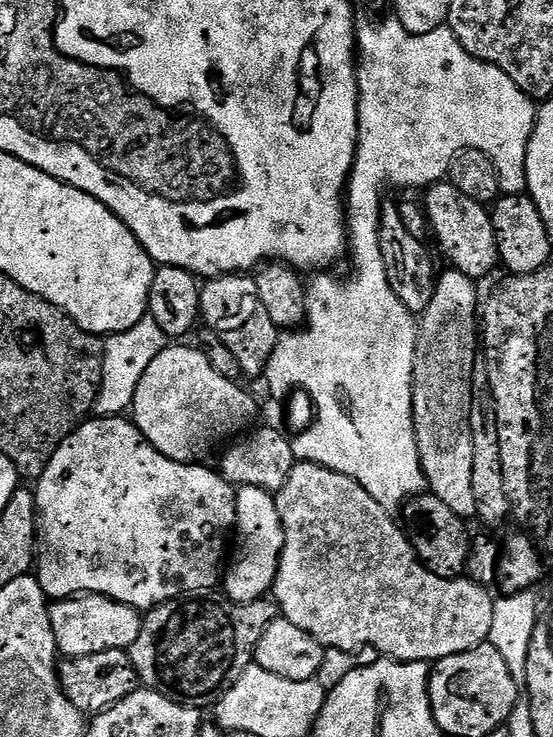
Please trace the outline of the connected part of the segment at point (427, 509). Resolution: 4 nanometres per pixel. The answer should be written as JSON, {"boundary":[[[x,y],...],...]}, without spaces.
{"boundary":[[[431,494],[413,496],[403,505],[404,520],[402,527],[405,536],[411,540],[414,550],[420,555],[420,561],[438,578],[458,580],[465,575],[468,567],[468,546],[470,543],[469,525],[442,498]]]}

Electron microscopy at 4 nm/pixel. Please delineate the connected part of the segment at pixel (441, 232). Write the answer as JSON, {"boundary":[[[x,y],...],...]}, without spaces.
{"boundary":[[[447,182],[431,185],[423,193],[422,203],[428,216],[431,235],[434,240],[436,236],[437,246],[444,251],[445,258],[452,263],[449,265],[455,271],[480,282],[483,281],[483,276],[490,275],[498,268],[500,264],[498,242],[489,209],[485,205],[474,202],[474,198],[466,198],[462,190]]]}

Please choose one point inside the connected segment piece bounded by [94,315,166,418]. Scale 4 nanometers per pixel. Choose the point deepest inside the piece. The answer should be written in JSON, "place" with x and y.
{"place":[126,354]}

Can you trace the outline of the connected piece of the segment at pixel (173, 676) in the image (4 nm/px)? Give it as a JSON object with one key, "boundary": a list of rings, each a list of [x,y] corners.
{"boundary":[[[177,598],[159,604],[143,617],[138,642],[127,649],[143,687],[162,694],[162,698],[170,698],[170,702],[207,710],[222,698],[222,694],[226,694],[226,690],[230,690],[230,686],[234,686],[234,682],[238,682],[238,678],[255,661],[258,642],[262,634],[266,634],[266,626],[277,620],[278,609],[268,598],[256,600],[253,604],[234,604],[227,598],[219,599],[199,604],[196,598],[187,602]]]}

